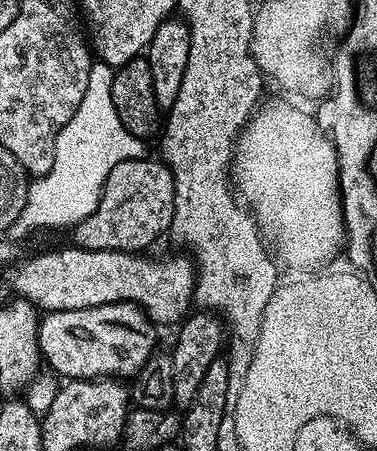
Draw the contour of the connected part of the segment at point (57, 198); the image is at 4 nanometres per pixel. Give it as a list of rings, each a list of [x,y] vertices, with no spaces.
[[[94,61],[88,73],[87,91],[83,104],[59,132],[55,144],[55,164],[42,178],[33,178],[27,192],[27,204],[19,212],[16,233],[29,234],[32,230],[61,230],[77,226],[99,208],[101,194],[105,191],[107,176],[115,165],[129,159],[148,155],[146,141],[130,132],[119,120],[114,100],[111,99],[114,67],[107,62]]]

